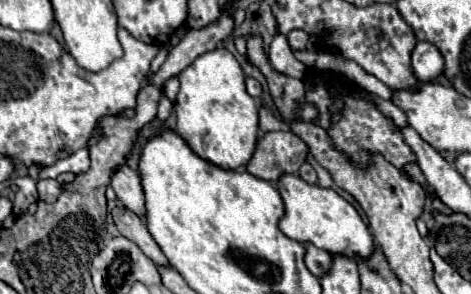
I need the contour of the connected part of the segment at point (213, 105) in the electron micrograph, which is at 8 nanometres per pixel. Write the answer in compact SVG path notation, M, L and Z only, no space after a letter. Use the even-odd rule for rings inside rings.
M217 48L199 56L179 74L181 90L175 100L177 134L201 156L219 168L241 168L253 156L259 132L259 108L245 90L245 74L231 52Z

